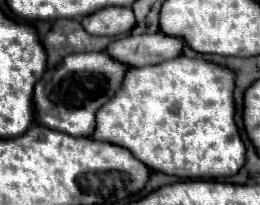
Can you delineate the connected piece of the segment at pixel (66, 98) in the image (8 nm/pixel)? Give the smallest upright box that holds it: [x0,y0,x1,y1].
[35,53,127,137]

